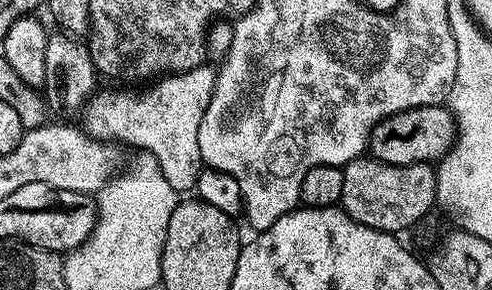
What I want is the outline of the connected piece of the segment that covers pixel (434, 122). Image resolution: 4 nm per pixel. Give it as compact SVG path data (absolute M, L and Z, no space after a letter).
M446 105L409 108L376 124L371 133L369 154L376 162L390 166L408 166L422 162L435 164L451 151L456 133L455 118Z

